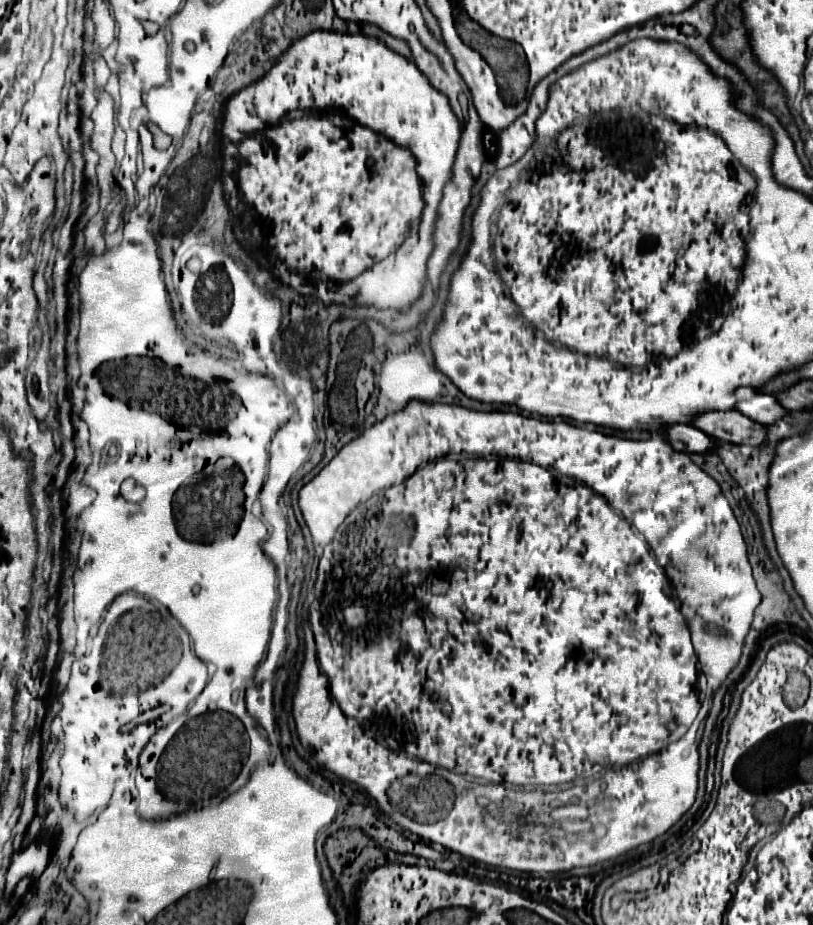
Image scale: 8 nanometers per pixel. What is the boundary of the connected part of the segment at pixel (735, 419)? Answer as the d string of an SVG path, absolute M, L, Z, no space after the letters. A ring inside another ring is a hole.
M727 410L727 412L701 412L693 418L693 426L701 432L721 440L721 442L733 442L733 444L749 444L757 446L765 442L765 428L759 422L753 422L751 418Z

